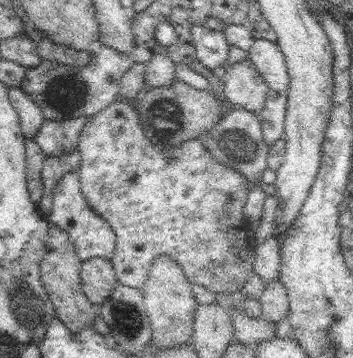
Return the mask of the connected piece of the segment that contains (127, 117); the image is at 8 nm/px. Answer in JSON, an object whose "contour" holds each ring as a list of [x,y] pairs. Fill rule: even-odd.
{"contour":[[[119,100],[113,102],[111,106],[107,106],[105,110],[99,110],[99,114],[95,116],[89,116],[85,126],[81,128],[79,132],[79,144],[77,144],[77,152],[79,152],[79,184],[81,184],[81,194],[85,198],[85,202],[89,202],[93,214],[97,214],[115,234],[115,254],[113,258],[109,260],[113,264],[113,272],[115,272],[115,280],[117,284],[121,286],[129,286],[129,288],[135,288],[135,290],[143,290],[145,286],[145,280],[149,276],[149,270],[155,262],[155,258],[159,256],[167,256],[167,258],[173,258],[179,266],[181,266],[181,272],[183,272],[183,278],[189,282],[189,284],[195,284],[195,286],[203,286],[207,292],[215,294],[215,292],[241,292],[241,288],[245,286],[249,274],[253,272],[253,264],[255,264],[255,248],[253,248],[253,242],[249,240],[249,224],[247,220],[243,218],[243,206],[247,202],[247,194],[249,194],[249,188],[247,188],[247,178],[243,174],[239,174],[237,170],[217,162],[209,152],[207,148],[203,146],[203,142],[197,138],[191,138],[191,140],[185,140],[179,148],[173,148],[171,152],[167,152],[169,156],[173,156],[169,162],[163,160],[165,154],[159,154],[157,148],[151,144],[151,140],[145,136],[143,128],[141,128],[141,122],[137,118],[137,106],[127,106],[127,104],[121,104]]]}

